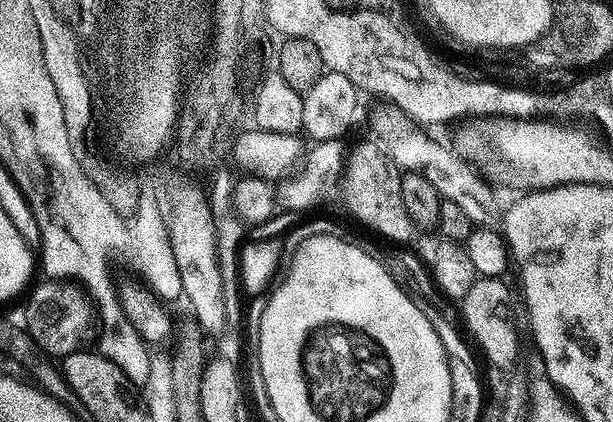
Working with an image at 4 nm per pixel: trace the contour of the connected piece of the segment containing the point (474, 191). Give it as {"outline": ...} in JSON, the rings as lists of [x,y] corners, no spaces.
{"outline":[[[386,102],[383,110],[373,113],[375,125],[373,133],[376,144],[388,159],[404,172],[423,175],[437,191],[442,200],[455,202],[478,228],[497,229],[504,222],[504,212],[500,206],[492,184],[470,163],[453,150],[435,141],[424,128],[417,126],[401,108]]]}

